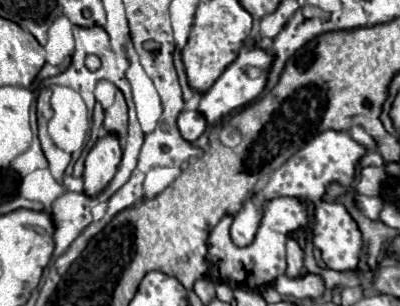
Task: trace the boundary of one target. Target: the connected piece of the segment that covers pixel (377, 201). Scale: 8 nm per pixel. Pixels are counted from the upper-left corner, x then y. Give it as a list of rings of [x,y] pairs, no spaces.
[[[356,195],[355,203],[359,210],[368,218],[376,220],[384,206],[384,201],[380,196],[368,197],[364,195]]]

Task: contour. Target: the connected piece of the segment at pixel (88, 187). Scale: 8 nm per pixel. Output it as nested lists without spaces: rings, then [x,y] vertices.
[[[107,134],[91,148],[91,152],[85,158],[83,192],[87,196],[101,194],[113,180],[119,162],[121,162],[121,142],[117,140],[117,136]]]

